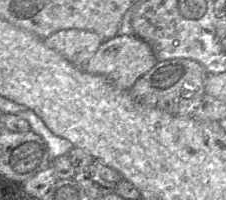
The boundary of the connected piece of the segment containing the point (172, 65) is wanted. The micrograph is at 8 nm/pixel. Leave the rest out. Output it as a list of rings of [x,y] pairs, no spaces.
[[[174,58],[158,61],[153,68],[137,79],[128,92],[140,105],[160,109],[174,116],[188,117],[193,115],[205,94],[207,76],[203,64],[192,59]]]

